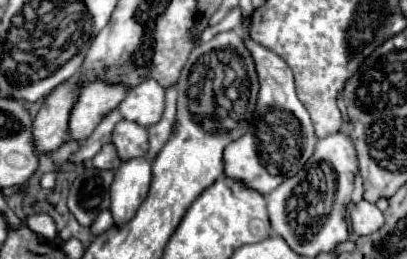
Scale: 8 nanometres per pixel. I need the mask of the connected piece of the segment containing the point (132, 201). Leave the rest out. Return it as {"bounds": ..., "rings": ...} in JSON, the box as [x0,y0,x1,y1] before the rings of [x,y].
{"bounds":[111,157,151,227],"rings":[[[145,157],[121,163],[111,185],[111,215],[115,219],[115,225],[123,227],[127,225],[127,221],[131,221],[135,211],[147,197],[149,185],[151,163]]]}

